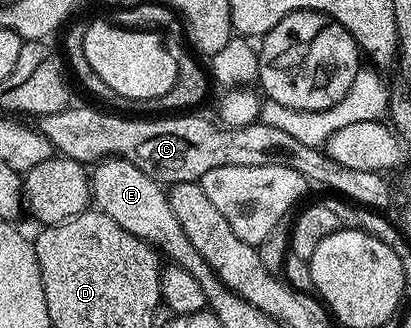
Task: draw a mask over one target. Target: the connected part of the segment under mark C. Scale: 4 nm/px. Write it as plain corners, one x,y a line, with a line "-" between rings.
87,104
81,105
80,108
75,107
69,106
64,112
42,117
37,127
58,155
68,156
88,166
108,158
122,158
145,170
145,174
149,174
164,186
202,181
203,176
209,174
209,170
217,170
217,166
289,166
312,185
320,184
323,188
332,188
335,194
362,204
365,208
387,210
391,204
391,184
387,181
390,179
385,178
384,173
373,170
349,170
349,166
333,162
333,158
327,155
326,151
307,146
305,142
293,138
288,131
281,130
278,126
256,122
249,126
229,128
214,119
211,121
203,116
195,116
199,114
171,114
166,118
159,118
163,120
126,120
115,112
102,112
101,109
90,108

